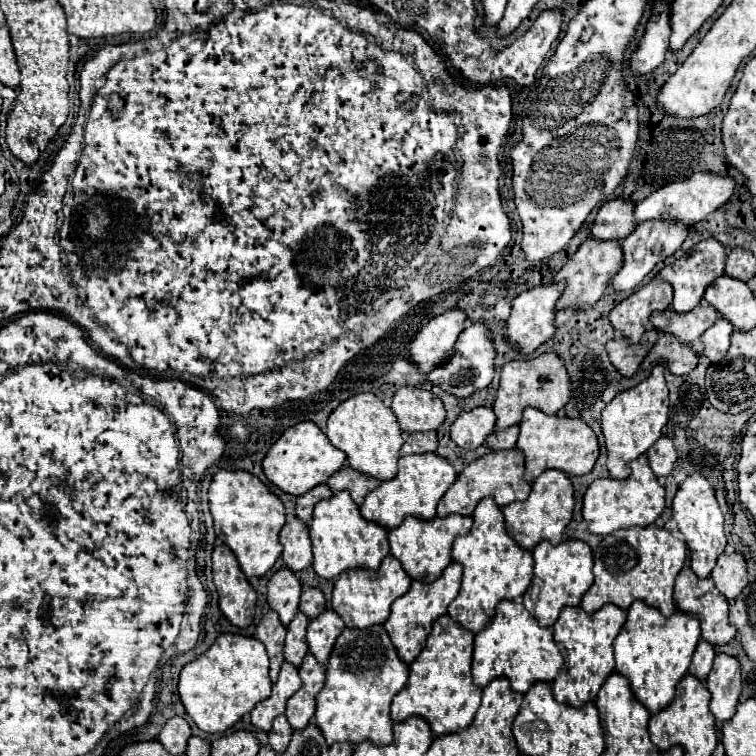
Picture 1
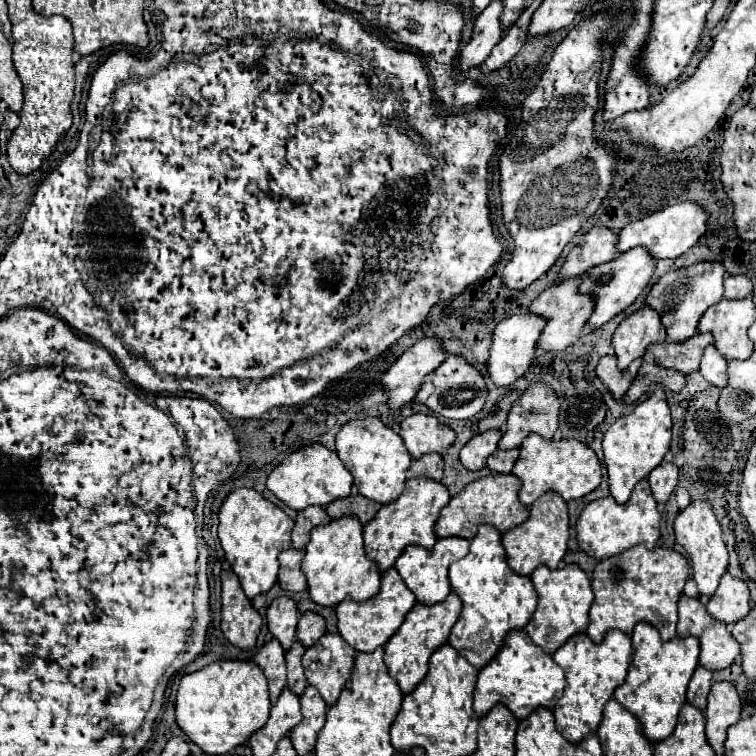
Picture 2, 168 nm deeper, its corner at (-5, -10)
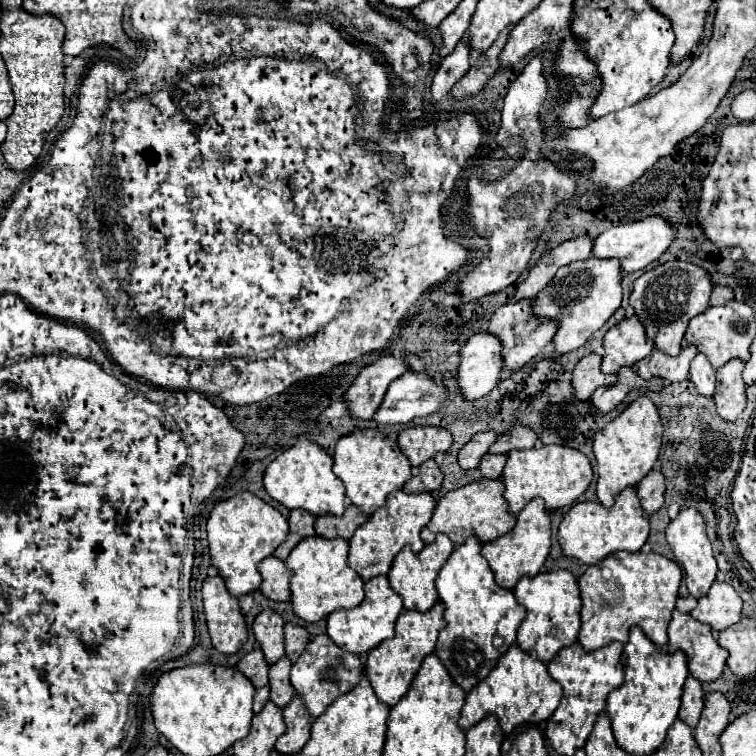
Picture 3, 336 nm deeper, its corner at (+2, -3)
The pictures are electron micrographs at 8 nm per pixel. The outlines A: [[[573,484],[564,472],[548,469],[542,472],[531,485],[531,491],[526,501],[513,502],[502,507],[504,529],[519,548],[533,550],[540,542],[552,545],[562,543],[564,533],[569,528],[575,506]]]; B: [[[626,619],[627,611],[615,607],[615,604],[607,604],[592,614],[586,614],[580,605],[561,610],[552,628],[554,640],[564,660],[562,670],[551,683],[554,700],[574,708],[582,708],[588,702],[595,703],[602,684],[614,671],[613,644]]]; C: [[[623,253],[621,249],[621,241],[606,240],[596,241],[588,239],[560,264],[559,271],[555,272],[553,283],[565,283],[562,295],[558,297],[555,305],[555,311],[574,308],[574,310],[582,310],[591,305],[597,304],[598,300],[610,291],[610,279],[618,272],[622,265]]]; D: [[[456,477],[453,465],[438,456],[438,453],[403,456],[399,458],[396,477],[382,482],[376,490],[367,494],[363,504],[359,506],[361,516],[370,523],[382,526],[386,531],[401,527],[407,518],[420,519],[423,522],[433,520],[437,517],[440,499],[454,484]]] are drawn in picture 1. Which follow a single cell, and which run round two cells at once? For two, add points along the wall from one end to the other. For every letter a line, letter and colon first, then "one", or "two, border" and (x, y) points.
A: one
B: one
C: one
D: one

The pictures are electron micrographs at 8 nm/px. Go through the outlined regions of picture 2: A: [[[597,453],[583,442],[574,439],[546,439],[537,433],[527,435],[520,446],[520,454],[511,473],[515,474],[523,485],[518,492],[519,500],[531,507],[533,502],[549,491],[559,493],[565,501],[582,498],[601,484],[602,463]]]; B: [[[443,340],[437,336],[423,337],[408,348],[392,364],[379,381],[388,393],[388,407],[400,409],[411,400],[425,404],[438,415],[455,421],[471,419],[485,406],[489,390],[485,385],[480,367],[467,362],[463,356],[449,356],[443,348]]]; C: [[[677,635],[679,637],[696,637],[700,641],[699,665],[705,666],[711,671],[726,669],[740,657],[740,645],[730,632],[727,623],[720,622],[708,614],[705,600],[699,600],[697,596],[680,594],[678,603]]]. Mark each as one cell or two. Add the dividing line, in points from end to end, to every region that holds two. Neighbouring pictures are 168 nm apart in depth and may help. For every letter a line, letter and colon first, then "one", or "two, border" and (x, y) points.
A: one
B: two, border (446, 357), (422, 381), (414, 399)
C: one

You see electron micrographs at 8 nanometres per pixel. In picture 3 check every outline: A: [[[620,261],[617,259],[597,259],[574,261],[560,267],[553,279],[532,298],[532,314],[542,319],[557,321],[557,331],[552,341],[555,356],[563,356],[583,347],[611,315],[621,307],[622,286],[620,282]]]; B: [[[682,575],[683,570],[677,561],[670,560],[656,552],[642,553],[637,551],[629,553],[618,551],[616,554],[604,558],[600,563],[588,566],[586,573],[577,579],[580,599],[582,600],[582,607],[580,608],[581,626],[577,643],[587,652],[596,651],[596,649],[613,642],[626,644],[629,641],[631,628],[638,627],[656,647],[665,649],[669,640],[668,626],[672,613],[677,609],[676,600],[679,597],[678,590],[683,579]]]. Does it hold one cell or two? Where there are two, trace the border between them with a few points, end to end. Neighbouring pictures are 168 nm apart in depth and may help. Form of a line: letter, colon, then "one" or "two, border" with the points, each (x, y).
A: one
B: one

